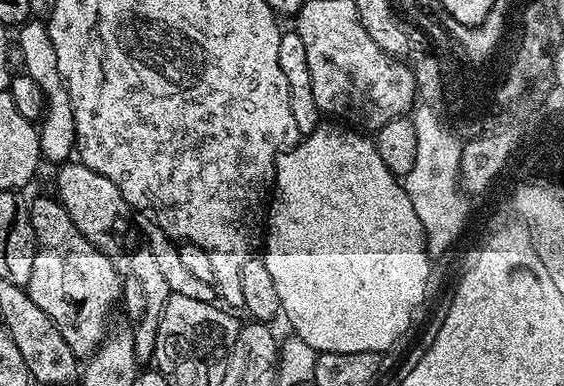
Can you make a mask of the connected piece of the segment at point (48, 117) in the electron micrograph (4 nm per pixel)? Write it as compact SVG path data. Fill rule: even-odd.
M37 18L21 25L17 29L16 43L24 54L24 72L39 84L44 90L48 105L45 116L40 121L38 147L43 161L51 160L54 166L61 166L71 159L76 152L76 137L74 135L74 111L70 108L70 95L62 83L60 66L56 66L56 50L52 50L50 35L45 23Z

